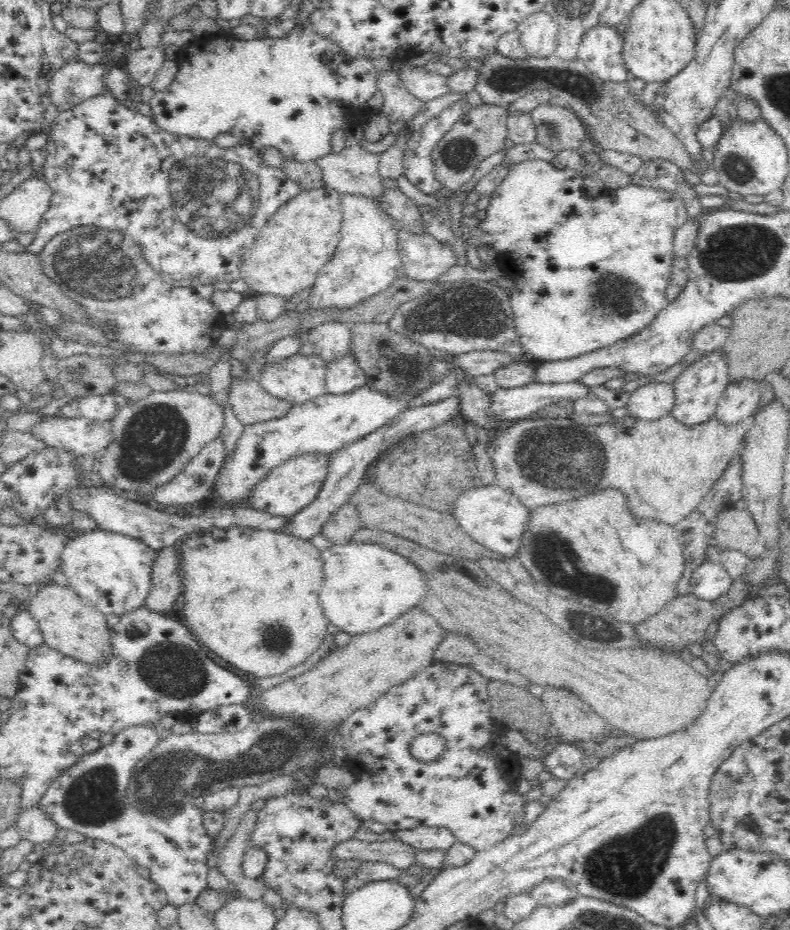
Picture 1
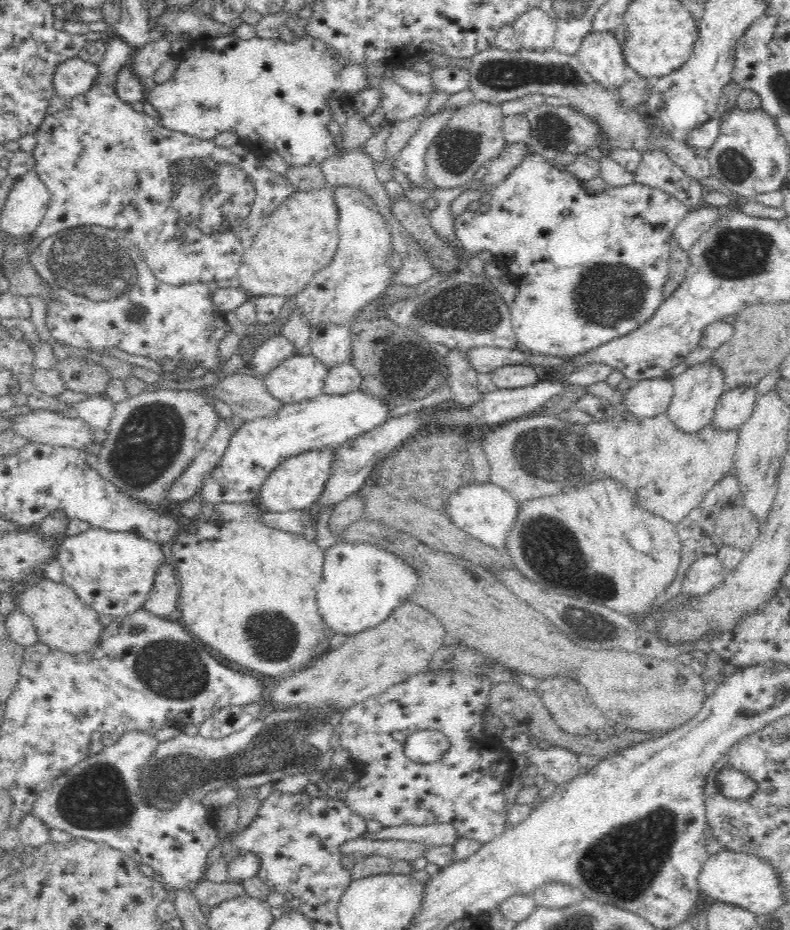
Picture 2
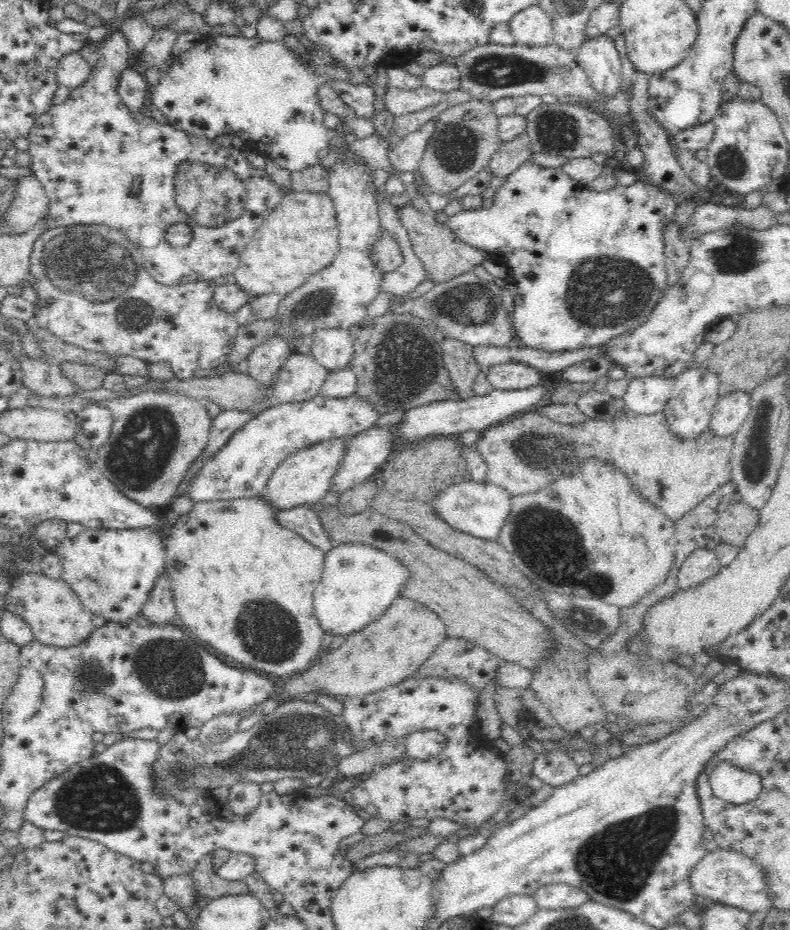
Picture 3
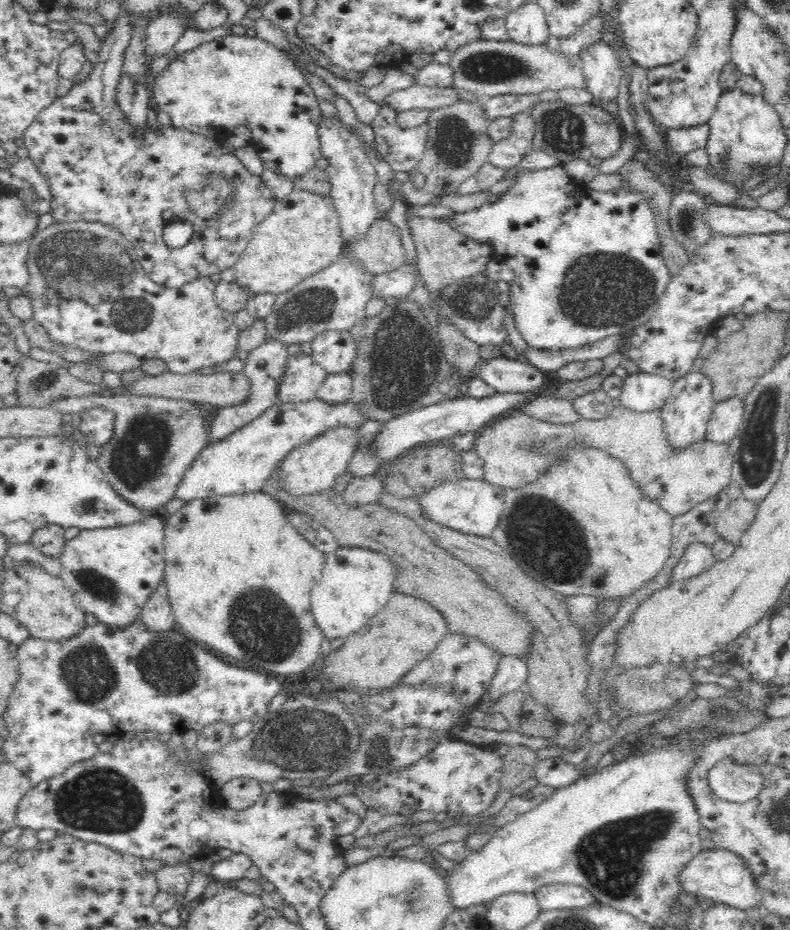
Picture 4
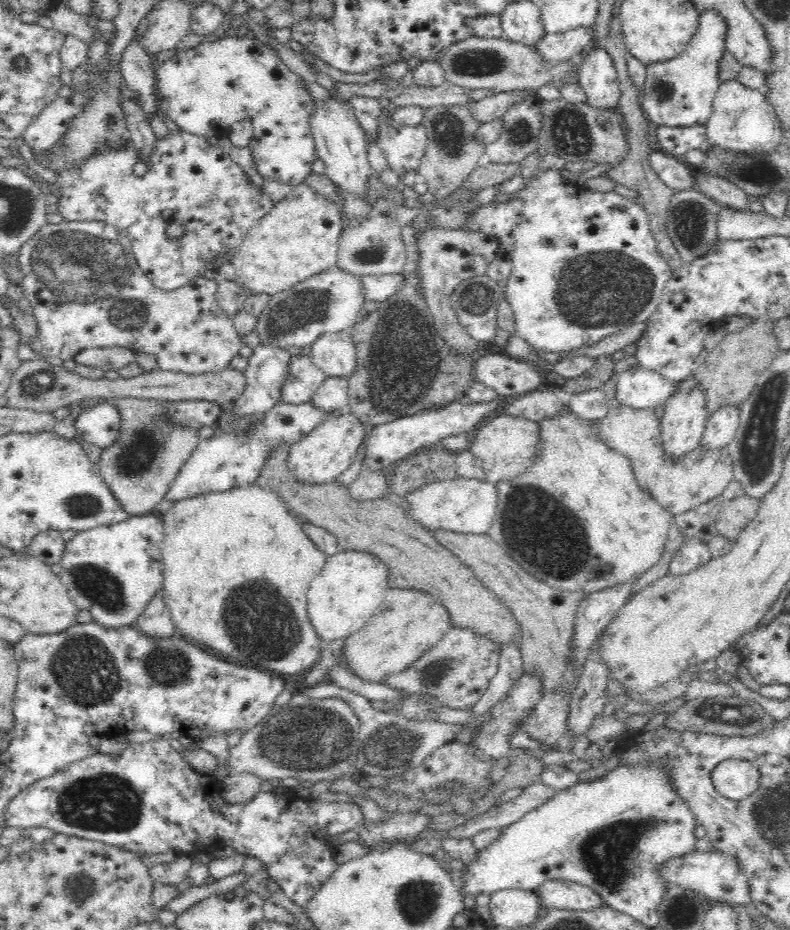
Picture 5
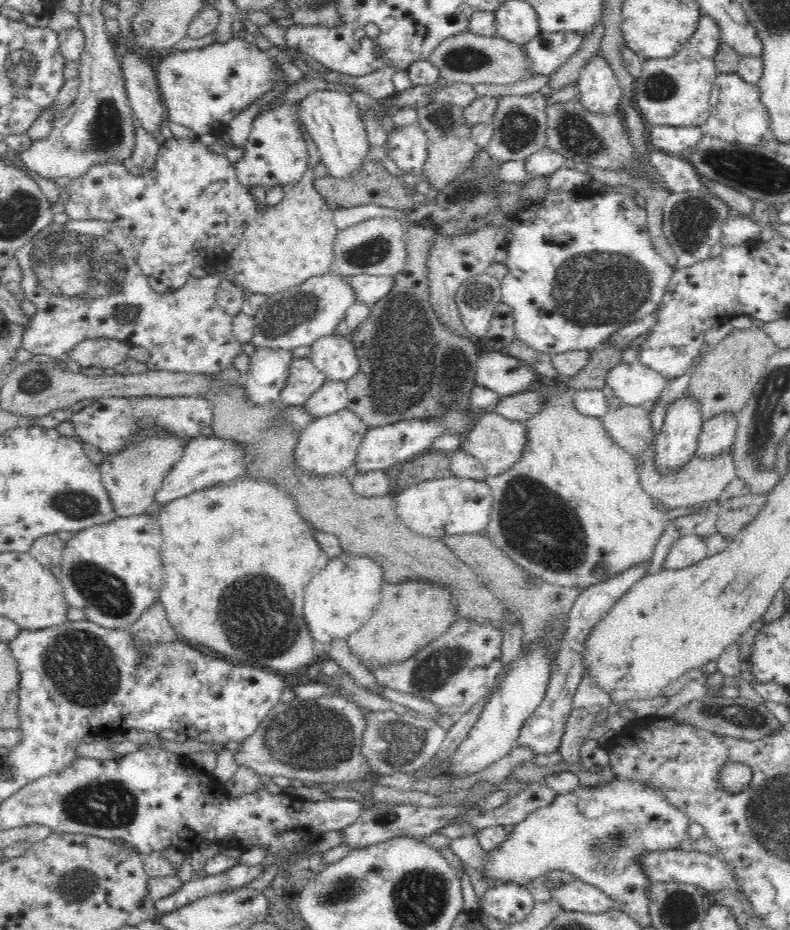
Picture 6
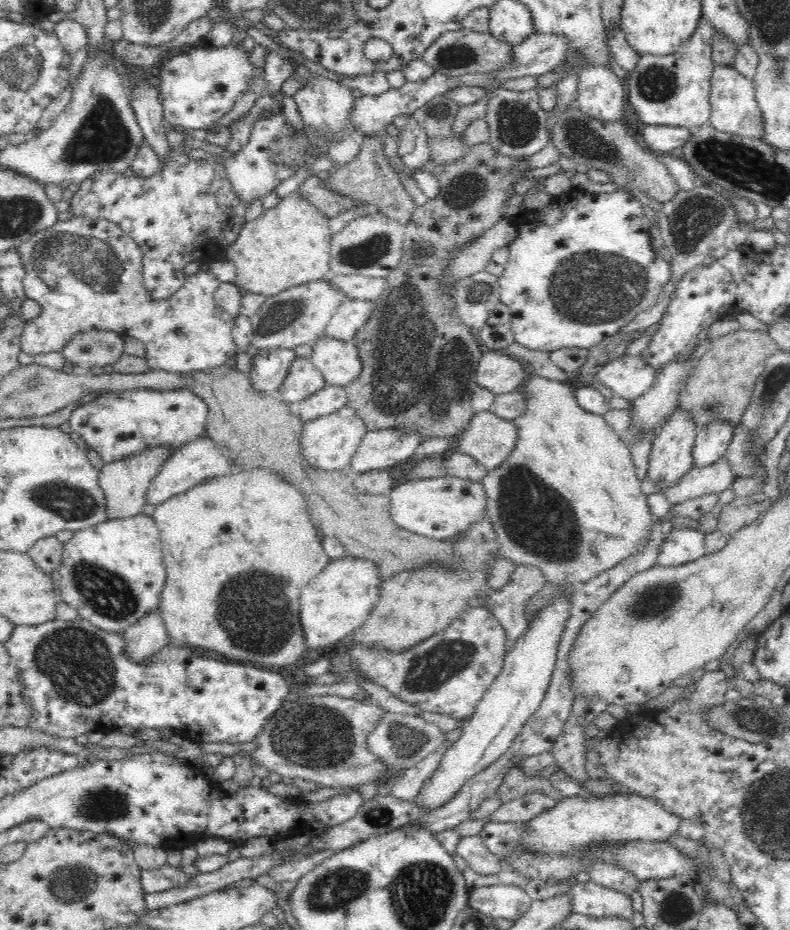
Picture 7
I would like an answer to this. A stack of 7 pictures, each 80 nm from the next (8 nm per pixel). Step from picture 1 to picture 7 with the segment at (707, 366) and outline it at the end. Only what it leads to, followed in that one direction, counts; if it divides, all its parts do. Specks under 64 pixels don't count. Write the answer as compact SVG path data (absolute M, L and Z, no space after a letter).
M677 406L656 434L651 446L647 475L656 485L662 487L660 492L674 486L693 467L692 448L694 448L697 427L696 423L692 421L690 413Z

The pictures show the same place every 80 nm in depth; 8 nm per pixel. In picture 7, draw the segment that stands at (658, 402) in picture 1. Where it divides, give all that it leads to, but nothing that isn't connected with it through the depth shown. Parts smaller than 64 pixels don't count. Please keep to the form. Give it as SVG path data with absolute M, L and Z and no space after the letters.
M641 355L620 356L604 365L596 379L628 402L644 396L656 384L657 371Z

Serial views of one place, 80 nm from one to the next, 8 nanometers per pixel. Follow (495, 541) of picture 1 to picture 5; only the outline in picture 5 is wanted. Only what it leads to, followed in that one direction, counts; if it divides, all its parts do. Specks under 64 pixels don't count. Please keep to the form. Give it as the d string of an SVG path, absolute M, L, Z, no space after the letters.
M460 476L444 482L432 482L414 490L408 496L410 516L426 528L452 530L464 534L487 534L494 522L498 493L496 485L486 480L462 478Z

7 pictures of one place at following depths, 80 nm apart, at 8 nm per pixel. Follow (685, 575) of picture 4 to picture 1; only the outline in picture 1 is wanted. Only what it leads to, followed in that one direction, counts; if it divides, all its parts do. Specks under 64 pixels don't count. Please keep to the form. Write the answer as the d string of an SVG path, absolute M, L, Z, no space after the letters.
M718 559L705 560L693 573L689 592L697 598L714 601L736 586Z

